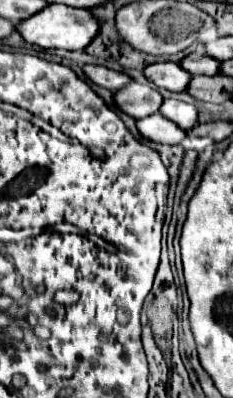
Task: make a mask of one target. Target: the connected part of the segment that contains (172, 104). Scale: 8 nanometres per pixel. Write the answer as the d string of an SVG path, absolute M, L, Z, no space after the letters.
M165 99L161 109L159 109L159 113L165 115L167 119L171 119L173 123L177 123L185 131L191 131L199 123L199 111L197 111L197 107L191 105L191 103L177 101L177 99Z

